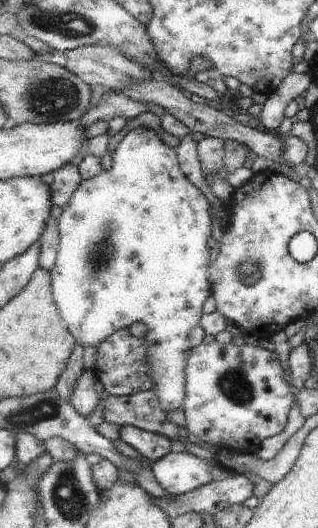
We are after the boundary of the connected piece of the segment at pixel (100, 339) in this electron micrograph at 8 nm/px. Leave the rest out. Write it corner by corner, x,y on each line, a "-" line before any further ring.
148,126
132,128
126,134
126,137
118,144
117,150
112,157
112,167
94,179
84,180
78,191
74,194
72,201
65,207
59,217
57,225
60,232
59,248
57,262
55,268
51,271
51,276
54,279
52,287
54,287
56,303
60,307
60,313
64,315
64,323
68,323
68,327
72,327
72,335
77,339
77,343
85,348
90,346
99,347
99,343
104,343
108,336
120,331
122,328
132,327
133,323
146,323
149,327
146,341
149,343
150,363
153,378
157,383
154,391
160,398
165,412
182,406
187,396
187,380
185,377
187,376
186,370
189,355
193,349
190,341
188,341
188,337
190,337
192,329
201,325
201,319
204,315
204,303
210,297
211,292
211,271
209,270
211,262
208,241
210,241
210,237
216,237
213,220
213,213
208,199
206,199
200,189
196,189
186,179
186,175
180,169
178,155
176,155
174,148
164,143
161,135

